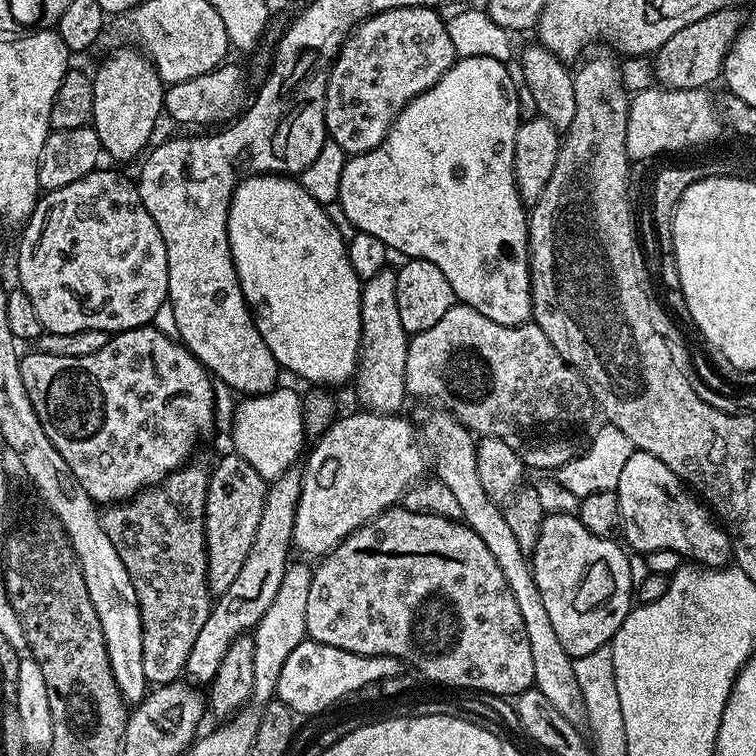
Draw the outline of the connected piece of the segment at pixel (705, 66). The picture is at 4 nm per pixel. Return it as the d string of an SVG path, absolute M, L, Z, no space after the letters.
M726 8L683 27L654 56L655 79L665 88L688 90L707 89L724 72L724 59L736 43L736 36L744 26L740 8Z

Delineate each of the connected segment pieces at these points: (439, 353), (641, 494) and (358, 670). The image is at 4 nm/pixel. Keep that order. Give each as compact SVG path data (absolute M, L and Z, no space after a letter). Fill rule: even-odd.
M459 302L450 310L446 310L445 316L437 324L430 326L430 330L415 333L409 339L406 350L406 390L409 397L417 396L420 402L431 402L433 405L451 412L460 423L468 427L469 432L477 437L504 438L509 435L507 432L516 432L519 428L540 428L543 424L584 424L598 412L596 400L592 397L592 392L588 389L588 384L583 376L576 369L569 368L568 363L562 358L562 354L558 354L558 350L554 350L554 346L550 346L550 338L546 338L546 334L542 334L542 330L537 324L529 322L518 326L502 326L498 322L490 322L490 318L486 318L486 314L478 314L478 310Z
M632 451L626 470L622 470L622 478L618 478L615 494L620 503L622 536L628 539L630 547L637 548L641 554L674 550L685 561L703 564L706 568L722 568L732 560L732 537L721 527L717 517L689 491L684 481L674 475L670 466L666 466L666 462L658 462L654 454Z
M306 638L301 644L294 646L290 658L286 658L282 674L278 674L275 699L290 706L297 717L316 716L319 712L326 711L331 704L340 704L352 691L368 683L391 681L395 676L401 675L401 672L401 662L393 656L363 656Z

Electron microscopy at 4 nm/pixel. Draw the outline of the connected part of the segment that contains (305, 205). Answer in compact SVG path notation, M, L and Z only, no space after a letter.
M271 174L243 177L232 192L228 241L252 320L281 369L309 380L312 386L349 383L356 375L356 361L360 358L362 281L350 266L347 243L327 216L325 205L315 201L299 179Z

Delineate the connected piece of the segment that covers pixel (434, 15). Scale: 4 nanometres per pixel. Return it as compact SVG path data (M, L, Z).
M389 8L370 16L348 33L348 39L332 64L324 99L324 117L328 139L347 153L357 156L374 150L386 138L398 113L418 94L430 90L458 57L450 42L448 25L436 8Z

